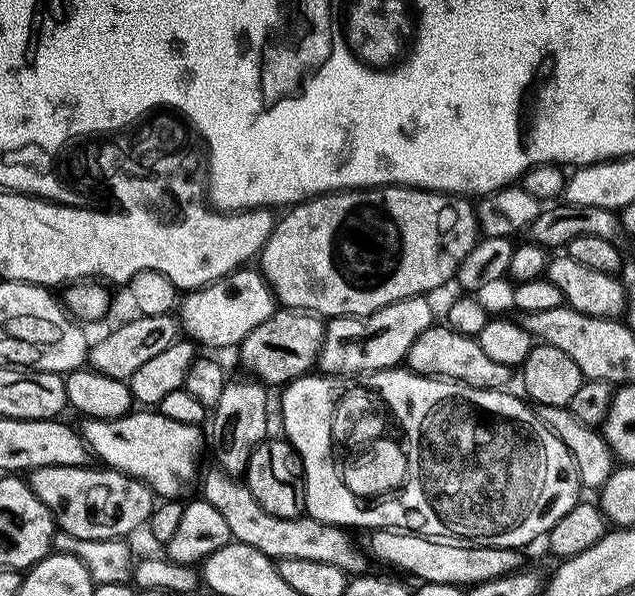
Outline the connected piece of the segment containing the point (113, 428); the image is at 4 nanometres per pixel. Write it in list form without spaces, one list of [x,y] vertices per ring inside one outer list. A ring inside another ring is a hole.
[[[131,412],[120,420],[83,421],[80,433],[87,451],[99,458],[103,467],[119,470],[149,486],[162,500],[178,500],[186,490],[186,469],[202,450],[202,430],[197,426],[176,424],[157,412]]]

